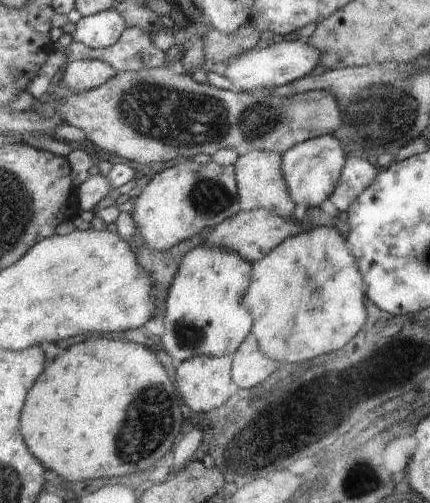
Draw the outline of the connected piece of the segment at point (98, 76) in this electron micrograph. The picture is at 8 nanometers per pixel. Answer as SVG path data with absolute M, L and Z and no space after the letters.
M76 59L62 71L59 87L75 94L93 90L118 74L113 66L97 59Z

